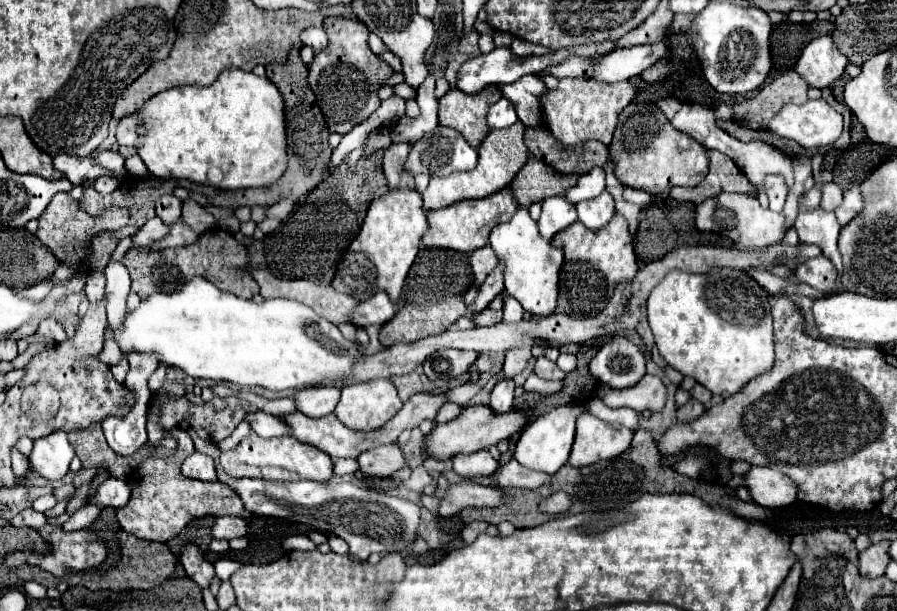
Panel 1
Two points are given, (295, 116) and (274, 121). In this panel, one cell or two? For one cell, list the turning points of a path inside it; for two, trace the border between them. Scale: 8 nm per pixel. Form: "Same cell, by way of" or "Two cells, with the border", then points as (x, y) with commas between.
Two cells, with the border (235, 191), (271, 186), (284, 174), (287, 168), (287, 134), (285, 131), (284, 101), (282, 93), (266, 77)

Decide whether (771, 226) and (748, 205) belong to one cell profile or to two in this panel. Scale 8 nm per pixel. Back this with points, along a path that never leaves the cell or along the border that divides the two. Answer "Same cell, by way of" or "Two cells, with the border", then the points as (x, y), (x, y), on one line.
Same cell, by way of (754, 223)

